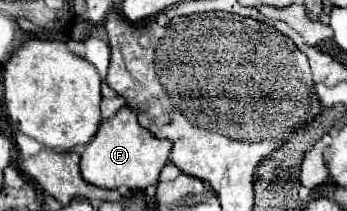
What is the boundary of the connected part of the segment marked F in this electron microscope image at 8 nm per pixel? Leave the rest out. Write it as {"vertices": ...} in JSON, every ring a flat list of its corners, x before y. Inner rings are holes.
{"vertices":[[124,105,112,119,102,121,94,139,86,145,80,161,80,173,86,183,92,183,100,189,130,189,134,193,146,191,150,185,156,185,160,173,170,157,172,143,168,139,156,139,146,131,134,111]]}

